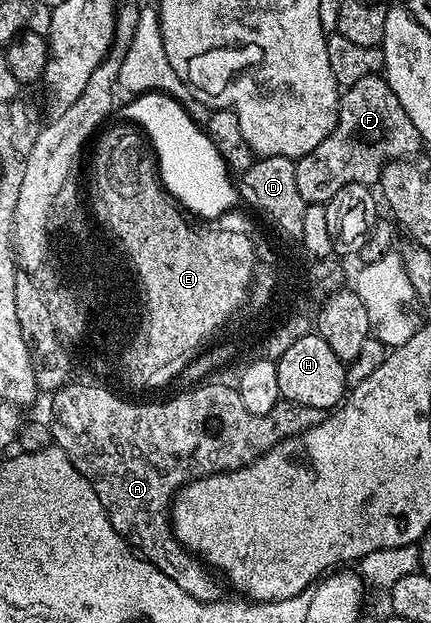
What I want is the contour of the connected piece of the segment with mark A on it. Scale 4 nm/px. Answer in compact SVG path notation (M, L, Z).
M71 383L53 394L54 421L49 422L53 444L63 449L68 459L72 459L78 468L78 473L84 475L88 483L92 483L92 491L96 491L112 527L116 527L119 535L142 560L150 561L160 571L164 571L168 579L173 579L197 601L219 600L223 596L223 586L219 578L204 567L197 557L187 553L186 548L174 537L168 512L174 494L189 481L199 481L202 477L227 473L250 464L286 437L294 437L305 429L319 425L327 415L327 410L304 407L285 399L278 401L276 407L268 411L268 415L252 415L252 411L245 409L233 384L210 384L201 383L189 388L185 392L187 399L184 401L176 397L168 401L150 401L147 405L137 405L134 401L121 401L112 390L105 389L102 385Z

